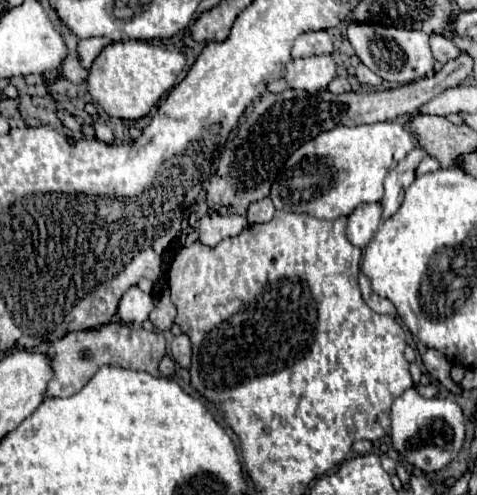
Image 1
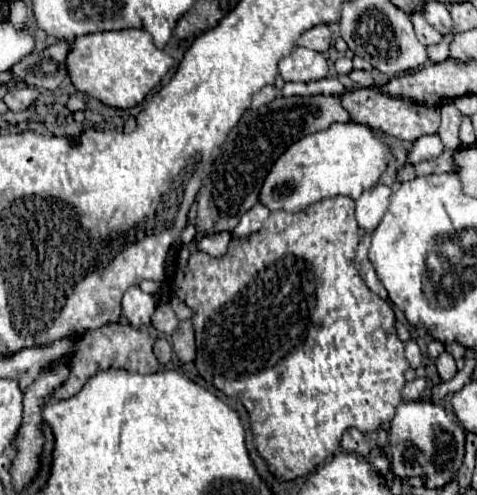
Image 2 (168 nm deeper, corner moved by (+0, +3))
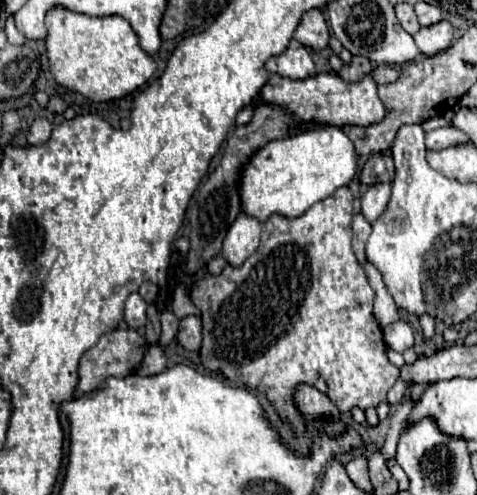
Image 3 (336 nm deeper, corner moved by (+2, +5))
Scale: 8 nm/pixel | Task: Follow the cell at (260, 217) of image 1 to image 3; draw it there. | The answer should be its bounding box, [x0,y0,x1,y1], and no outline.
[221,214,261,266]

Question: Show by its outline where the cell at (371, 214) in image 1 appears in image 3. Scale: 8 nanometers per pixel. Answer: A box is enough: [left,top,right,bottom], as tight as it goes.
[361,182,391,224]

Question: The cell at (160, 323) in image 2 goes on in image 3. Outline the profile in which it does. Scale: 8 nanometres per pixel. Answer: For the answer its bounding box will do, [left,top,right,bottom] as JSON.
[161,310,179,346]

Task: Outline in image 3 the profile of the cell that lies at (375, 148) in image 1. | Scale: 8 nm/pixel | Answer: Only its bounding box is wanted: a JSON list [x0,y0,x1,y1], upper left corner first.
[241,126,359,222]

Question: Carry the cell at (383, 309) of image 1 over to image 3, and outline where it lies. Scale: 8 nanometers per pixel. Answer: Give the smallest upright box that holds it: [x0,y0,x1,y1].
[353,214,371,266]

